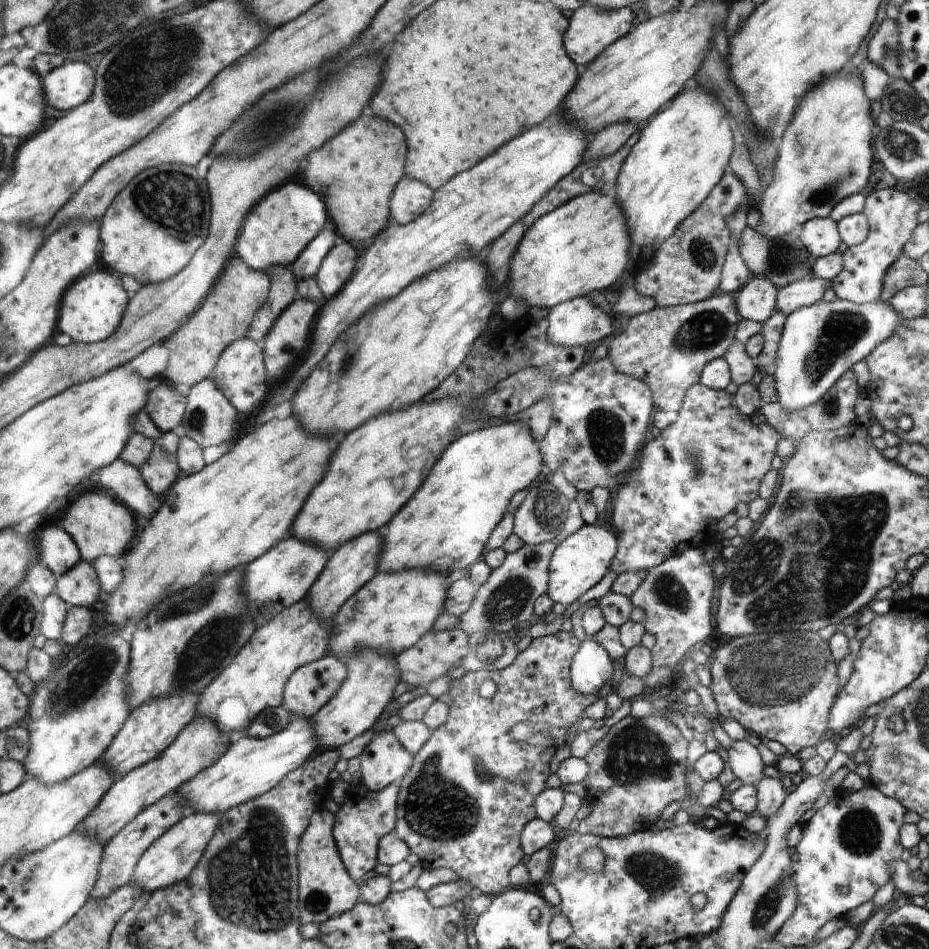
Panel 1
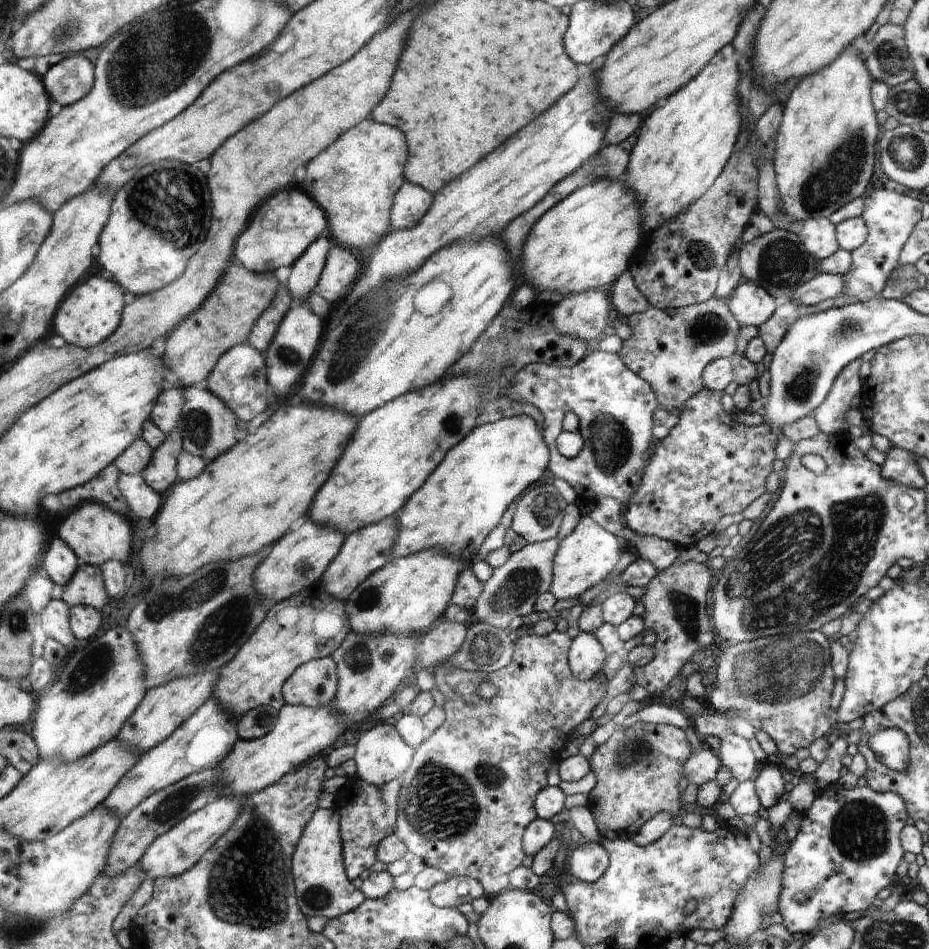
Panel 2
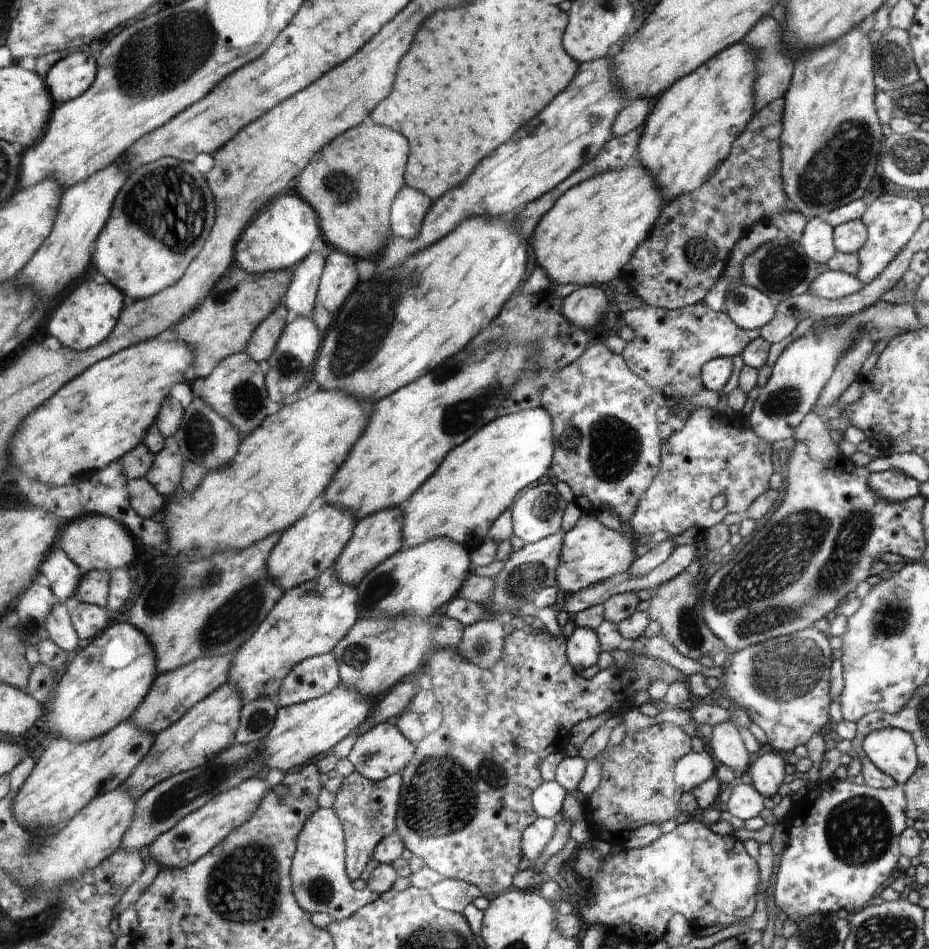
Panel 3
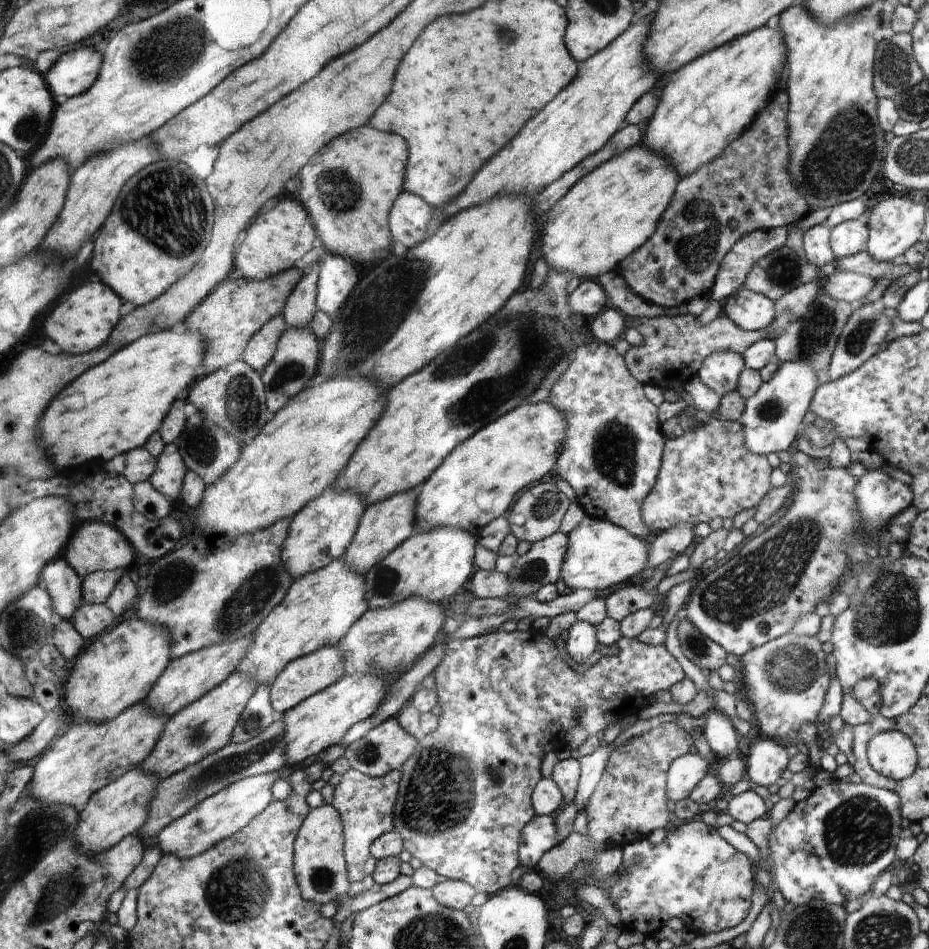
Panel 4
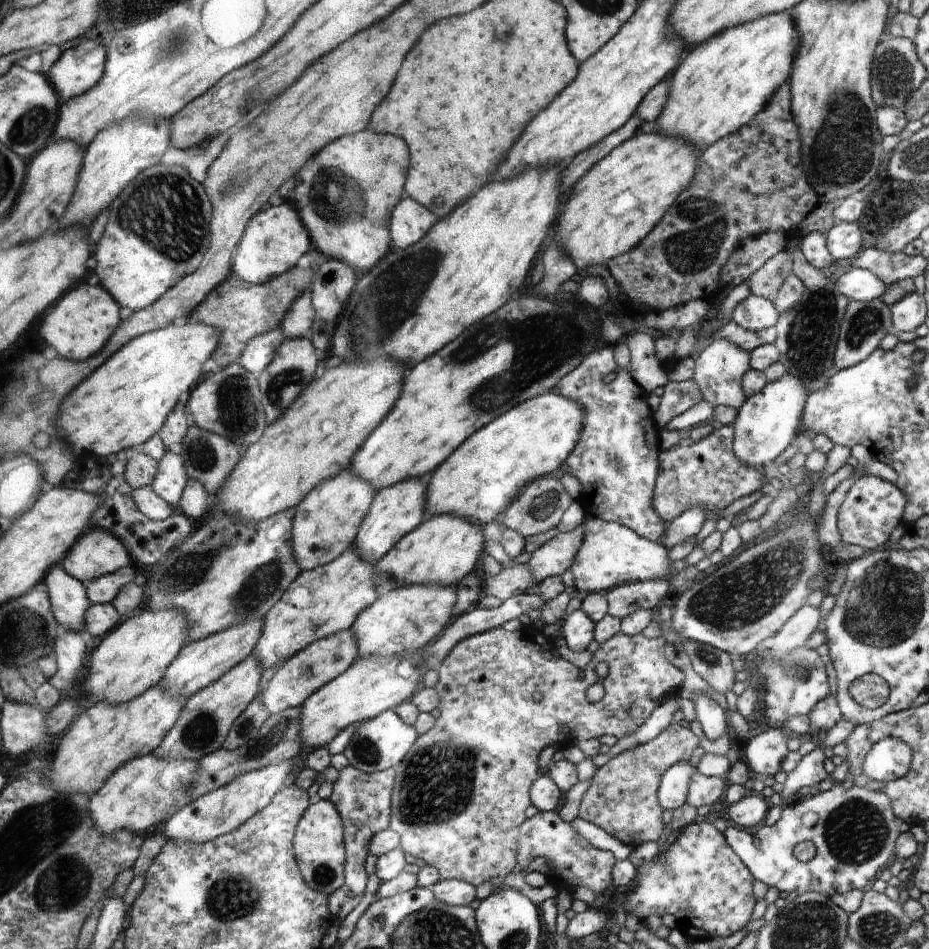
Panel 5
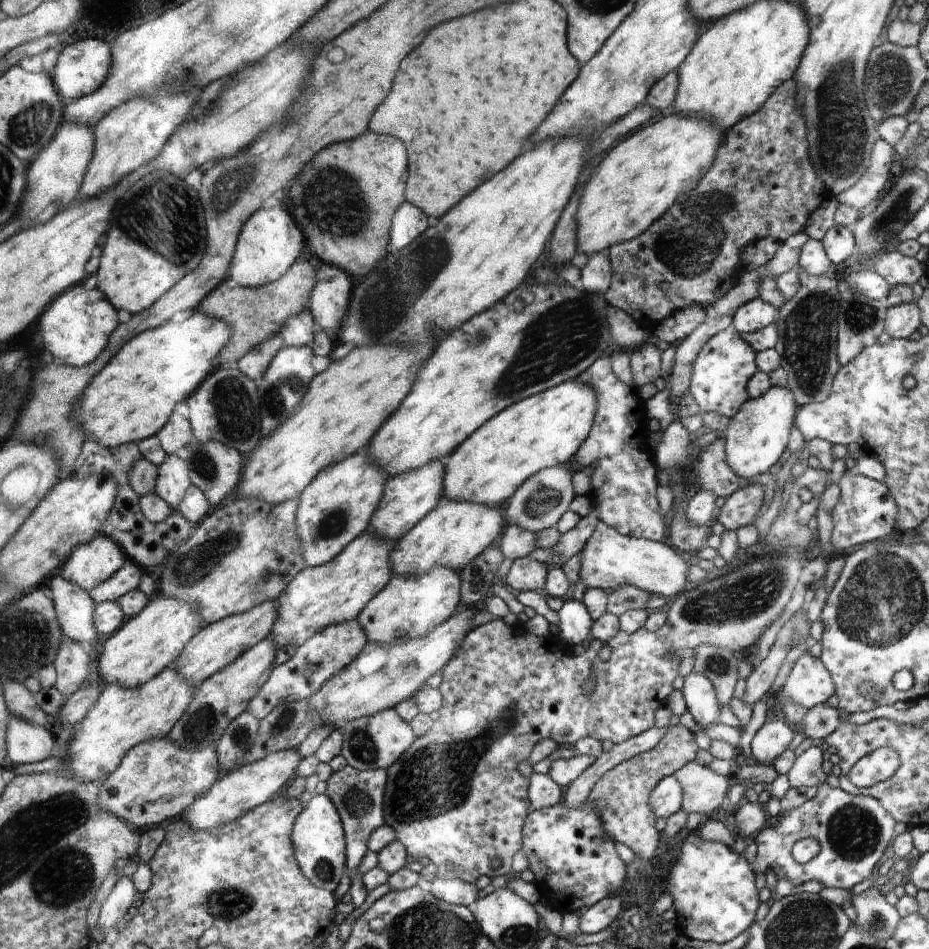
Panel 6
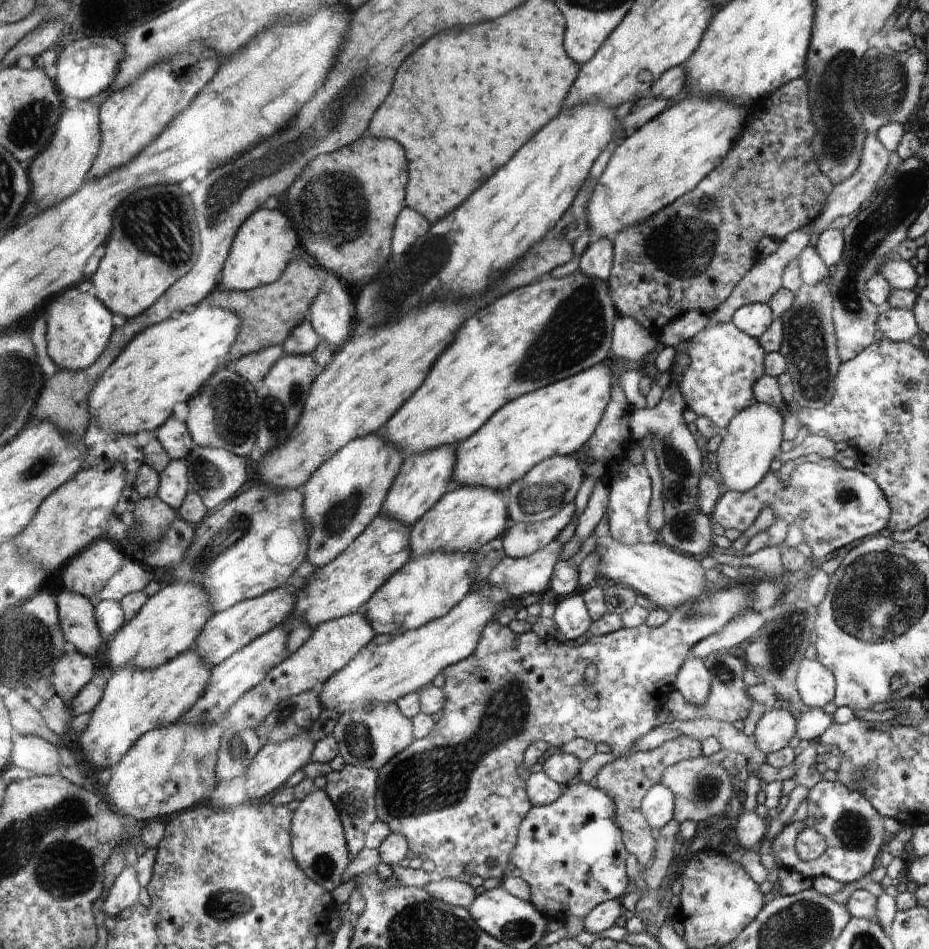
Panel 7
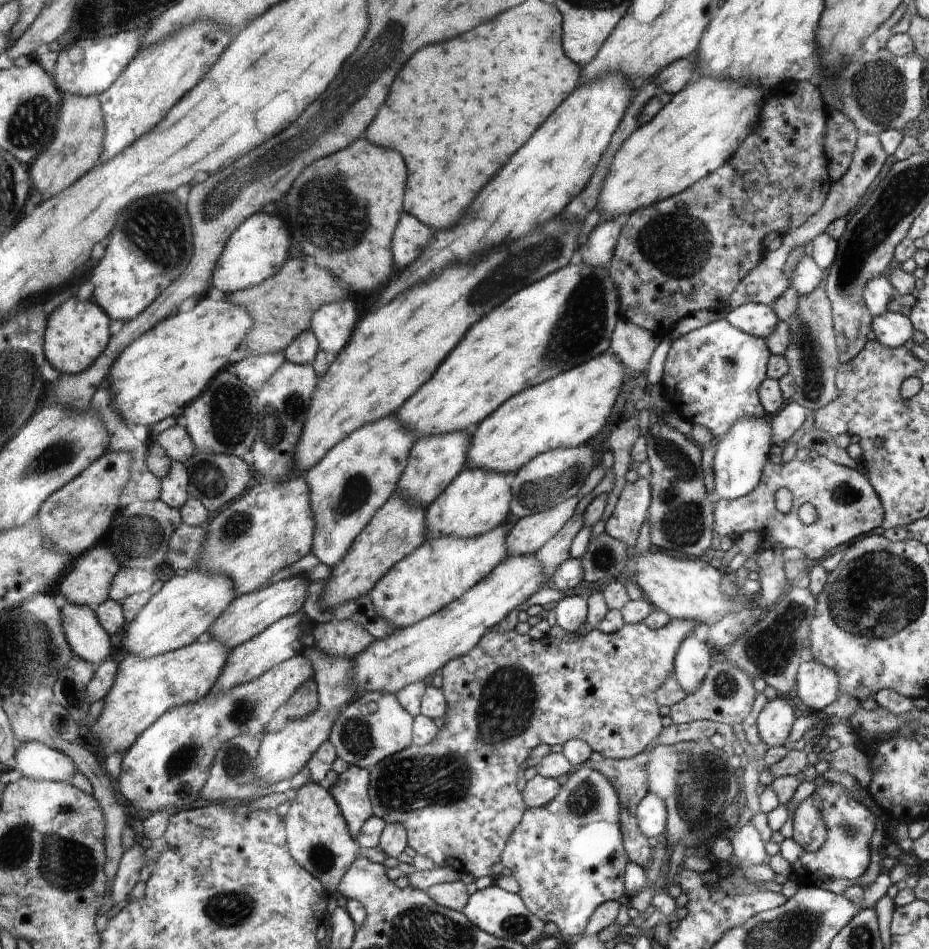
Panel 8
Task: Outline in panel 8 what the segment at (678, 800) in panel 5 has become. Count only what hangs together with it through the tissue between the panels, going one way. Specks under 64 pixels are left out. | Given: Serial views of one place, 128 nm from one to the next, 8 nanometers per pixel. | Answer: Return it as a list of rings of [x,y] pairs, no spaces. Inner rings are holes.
[[[648,793],[635,812],[638,828],[646,838],[654,838],[667,830],[667,806],[658,794]]]

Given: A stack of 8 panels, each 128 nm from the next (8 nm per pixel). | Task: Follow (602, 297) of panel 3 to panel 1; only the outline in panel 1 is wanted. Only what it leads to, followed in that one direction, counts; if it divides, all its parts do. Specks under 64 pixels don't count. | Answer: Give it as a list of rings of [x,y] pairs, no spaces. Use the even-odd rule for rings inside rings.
[[[576,297],[547,310],[547,337],[557,345],[586,348],[614,332],[610,318],[590,300]]]

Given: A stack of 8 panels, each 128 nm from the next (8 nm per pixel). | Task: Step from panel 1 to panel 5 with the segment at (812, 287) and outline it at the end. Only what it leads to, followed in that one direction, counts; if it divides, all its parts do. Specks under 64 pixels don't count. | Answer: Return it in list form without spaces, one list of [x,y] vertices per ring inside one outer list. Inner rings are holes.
[[[852,267],[837,280],[839,291],[848,299],[871,301],[881,298],[887,286],[869,270]]]

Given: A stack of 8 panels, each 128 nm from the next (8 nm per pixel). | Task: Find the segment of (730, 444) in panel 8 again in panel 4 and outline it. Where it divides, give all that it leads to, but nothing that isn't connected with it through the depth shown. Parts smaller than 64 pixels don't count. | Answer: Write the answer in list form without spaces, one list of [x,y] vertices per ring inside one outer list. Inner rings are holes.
[[[802,359],[782,362],[774,376],[760,386],[755,396],[745,399],[744,410],[738,421],[743,426],[748,450],[767,457],[772,452],[790,448],[817,392],[816,384],[818,378],[810,363]]]

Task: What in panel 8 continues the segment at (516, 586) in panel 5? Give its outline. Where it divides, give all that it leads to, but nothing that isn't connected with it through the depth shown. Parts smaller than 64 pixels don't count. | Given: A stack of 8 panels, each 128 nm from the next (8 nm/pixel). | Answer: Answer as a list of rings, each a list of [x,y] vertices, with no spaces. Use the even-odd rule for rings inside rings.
[[[575,514],[568,522],[563,524],[562,530],[555,534],[544,546],[535,552],[535,557],[541,562],[546,579],[551,579],[554,571],[569,556],[571,542],[584,526],[583,516]]]

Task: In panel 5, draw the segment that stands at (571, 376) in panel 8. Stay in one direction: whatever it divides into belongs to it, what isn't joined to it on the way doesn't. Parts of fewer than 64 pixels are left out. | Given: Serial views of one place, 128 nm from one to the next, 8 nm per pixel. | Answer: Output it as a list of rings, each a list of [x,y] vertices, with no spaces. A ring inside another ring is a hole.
[[[548,392],[524,401],[507,413],[496,417],[480,429],[480,434],[471,434],[431,476],[427,486],[427,516],[454,515],[474,521],[480,526],[492,522],[500,512],[506,512],[508,504],[522,492],[522,486],[536,481],[540,476],[552,474],[562,466],[579,442],[583,428],[584,413],[579,403],[559,392]]]

